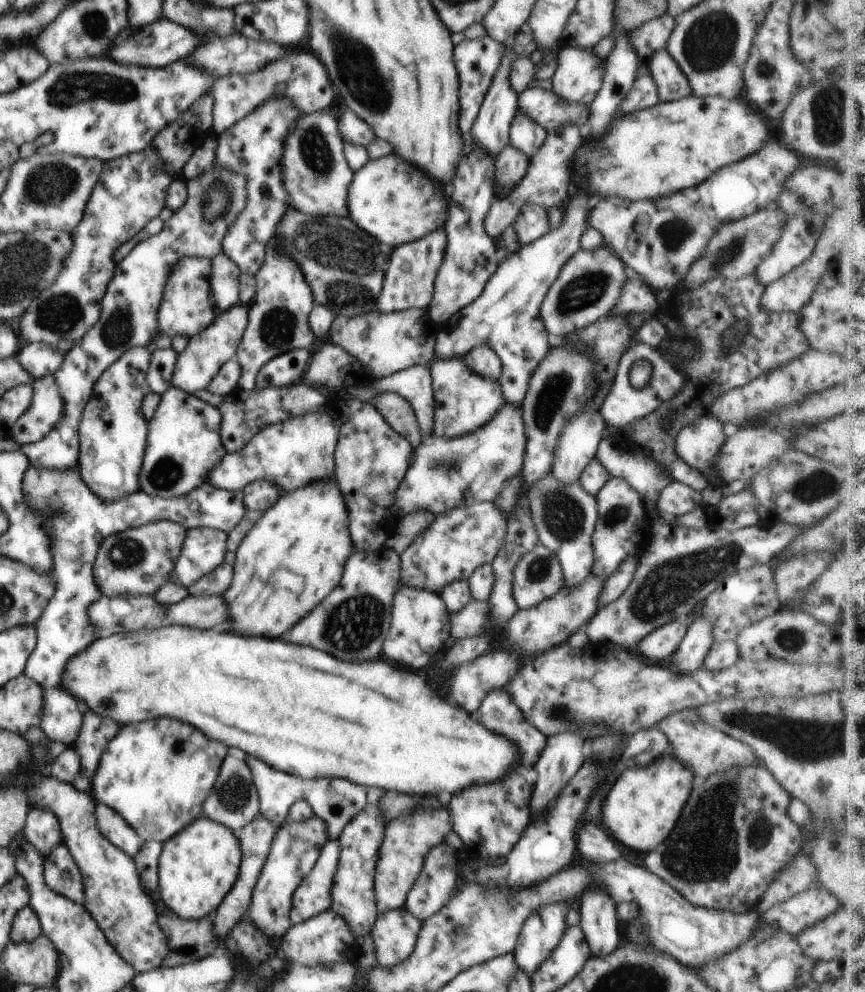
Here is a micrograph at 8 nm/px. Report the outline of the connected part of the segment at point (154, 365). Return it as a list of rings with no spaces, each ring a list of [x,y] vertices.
[[[172,348],[156,349],[156,352],[151,354],[147,383],[152,392],[164,392],[168,386],[172,386],[171,382],[175,371],[177,355]]]

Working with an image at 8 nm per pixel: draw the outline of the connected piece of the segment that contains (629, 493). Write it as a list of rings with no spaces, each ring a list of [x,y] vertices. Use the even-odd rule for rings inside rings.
[[[610,477],[610,480],[597,492],[597,509],[599,517],[593,534],[594,562],[591,568],[592,575],[603,578],[605,581],[620,563],[630,554],[640,558],[650,539],[652,520],[647,515],[641,497],[632,485],[622,477]]]

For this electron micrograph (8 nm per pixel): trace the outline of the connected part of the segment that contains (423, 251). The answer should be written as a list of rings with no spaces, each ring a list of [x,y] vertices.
[[[432,232],[422,240],[402,244],[392,252],[390,264],[387,266],[383,289],[378,298],[378,310],[380,312],[398,312],[409,308],[428,309],[434,292],[434,280],[438,274],[438,268],[442,264],[446,250],[446,234],[444,232]]]

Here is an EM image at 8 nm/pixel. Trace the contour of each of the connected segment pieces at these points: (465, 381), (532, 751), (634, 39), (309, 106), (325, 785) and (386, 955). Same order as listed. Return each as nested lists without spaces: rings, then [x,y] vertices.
[[[434,360],[429,367],[435,400],[433,435],[438,438],[453,439],[482,428],[484,424],[488,424],[488,420],[494,418],[494,414],[498,414],[500,406],[504,404],[500,386],[484,377],[474,376],[462,360],[448,360],[448,362]]]
[[[500,690],[490,692],[488,698],[484,698],[484,702],[480,704],[480,714],[482,716],[476,716],[476,718],[480,718],[480,722],[488,730],[516,744],[520,754],[520,764],[524,768],[532,768],[534,760],[538,762],[546,746],[546,736],[540,730],[532,728],[532,724],[528,724],[520,716],[520,710],[516,708],[516,704],[510,700],[506,692],[500,692]]]
[[[666,12],[654,20],[649,20],[648,24],[643,24],[641,27],[632,29],[632,32],[629,32],[630,44],[634,47],[639,58],[636,76],[650,74],[650,58],[658,51],[665,50],[674,27],[675,18]]]
[[[294,50],[290,54],[284,54],[282,58],[266,64],[262,70],[252,72],[252,74],[230,74],[230,76],[220,76],[214,80],[212,86],[212,96],[214,96],[214,130],[216,134],[226,132],[232,128],[246,114],[250,114],[258,104],[262,104],[268,96],[272,94],[284,94],[292,98],[296,108],[300,108],[302,113],[313,113],[316,110],[324,110],[332,106],[336,92],[328,80],[328,74],[324,66],[316,56]]]
[[[248,755],[246,757],[247,765],[250,767],[255,787],[257,788],[257,795],[259,796],[259,814],[268,820],[276,824],[282,824],[287,820],[289,808],[295,802],[306,801],[313,810],[313,814],[321,818],[326,825],[327,838],[330,841],[339,840],[339,836],[342,834],[344,827],[368,804],[368,794],[364,786],[360,784],[354,784],[354,782],[348,782],[348,780],[328,780],[328,778],[317,779],[303,779],[287,772],[279,771],[275,769],[271,764],[264,762],[262,759],[255,756]]]
[[[406,907],[378,914],[370,934],[380,966],[395,967],[412,954],[422,922]]]

